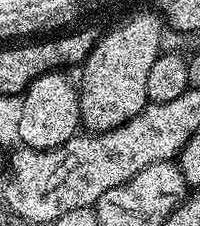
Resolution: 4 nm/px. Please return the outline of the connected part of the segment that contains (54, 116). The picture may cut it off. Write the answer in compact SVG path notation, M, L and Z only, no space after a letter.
M57 70L38 76L24 91L24 104L21 105L20 116L16 119L16 135L23 146L49 151L70 141L81 130L80 93L77 84L73 80L71 83L64 75L67 74Z

